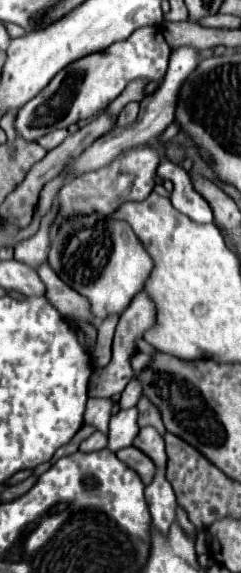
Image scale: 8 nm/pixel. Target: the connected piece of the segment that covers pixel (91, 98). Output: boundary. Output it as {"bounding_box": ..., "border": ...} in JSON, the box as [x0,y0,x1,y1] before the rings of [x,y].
{"bounding_box":[16,27,170,141],"border":[[[140,27],[128,39],[112,43],[104,51],[90,53],[82,59],[76,59],[62,71],[54,75],[54,79],[42,89],[34,99],[30,99],[16,117],[16,131],[26,141],[36,141],[38,137],[68,127],[70,123],[78,123],[82,119],[90,119],[96,113],[104,111],[130,81],[146,79],[160,81],[166,73],[170,57],[170,45],[164,35],[156,27]]]}

